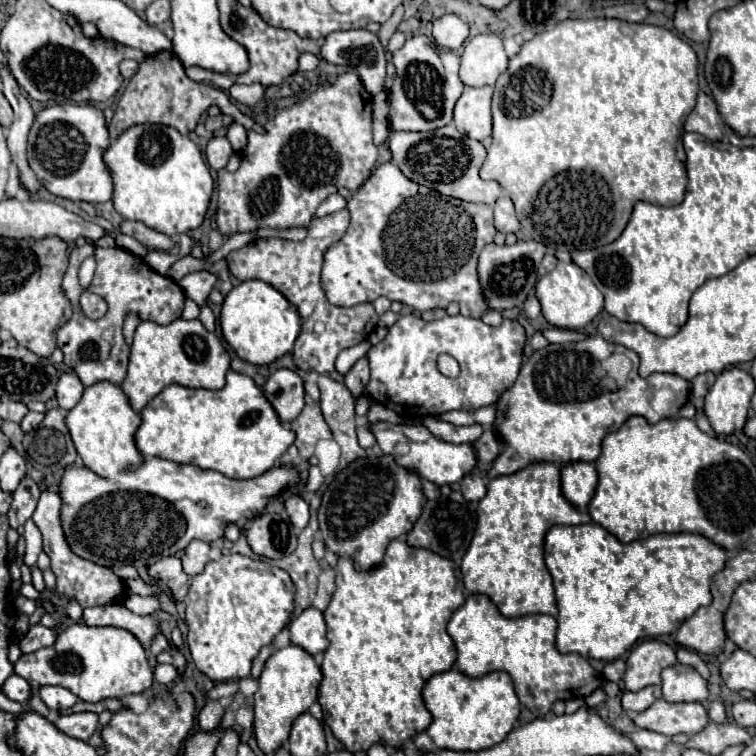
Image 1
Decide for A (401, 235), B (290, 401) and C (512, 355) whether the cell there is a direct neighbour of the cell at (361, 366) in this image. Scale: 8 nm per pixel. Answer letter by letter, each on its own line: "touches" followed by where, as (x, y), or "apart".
A: apart
B: apart
C: touches (369, 374)

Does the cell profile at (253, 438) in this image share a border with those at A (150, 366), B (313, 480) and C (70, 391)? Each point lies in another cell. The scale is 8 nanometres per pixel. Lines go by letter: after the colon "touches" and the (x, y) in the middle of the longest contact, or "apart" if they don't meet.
A: touches (188, 387)
B: apart
C: apart

